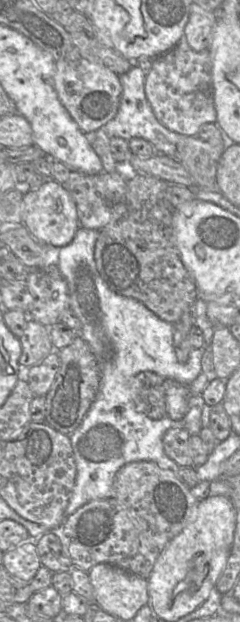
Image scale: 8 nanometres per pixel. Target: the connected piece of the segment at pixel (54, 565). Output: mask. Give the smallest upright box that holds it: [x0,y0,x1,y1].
[36,527,73,573]

